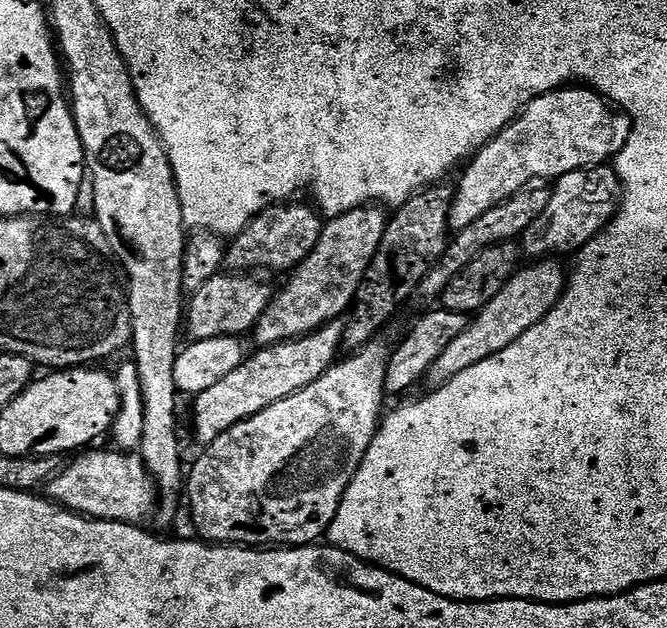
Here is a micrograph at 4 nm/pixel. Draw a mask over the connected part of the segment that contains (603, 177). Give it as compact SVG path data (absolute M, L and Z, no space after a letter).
M607 163L579 168L570 174L557 177L546 209L542 210L542 214L524 231L523 255L525 252L532 256L528 258L548 258L556 254L552 252L560 252L563 248L583 248L615 216L621 195L620 178L615 169Z

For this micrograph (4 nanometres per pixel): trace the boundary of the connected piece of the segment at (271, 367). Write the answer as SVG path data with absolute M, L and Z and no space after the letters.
M329 322L322 328L317 328L314 332L309 332L306 336L298 336L294 340L281 340L279 344L270 344L261 347L260 352L249 355L237 368L230 370L224 378L214 382L205 392L199 393L196 400L196 428L205 436L205 441L211 442L219 438L228 428L232 428L238 422L266 410L274 402L310 386L324 373L327 368L331 368L337 359L336 351L342 348L342 328L339 323Z

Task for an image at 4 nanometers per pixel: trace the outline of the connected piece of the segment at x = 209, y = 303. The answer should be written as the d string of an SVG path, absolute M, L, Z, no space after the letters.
M217 274L195 289L192 305L186 308L186 324L192 327L192 340L205 340L215 336L236 336L255 325L262 309L272 299L273 289L268 289L252 274Z

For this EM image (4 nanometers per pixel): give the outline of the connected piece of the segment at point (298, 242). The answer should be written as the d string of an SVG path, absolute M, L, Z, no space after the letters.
M281 202L264 209L255 216L227 245L226 264L232 270L256 270L252 268L288 268L295 269L304 261L320 240L325 221L321 213L311 203Z

